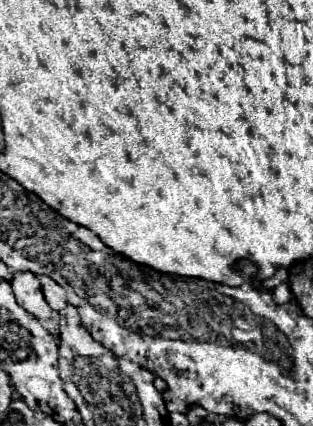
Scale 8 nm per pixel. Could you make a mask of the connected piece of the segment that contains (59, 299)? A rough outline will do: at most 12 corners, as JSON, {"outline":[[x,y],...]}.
{"outline":[[40,275],[46,303],[54,311],[66,307],[64,289]]}

